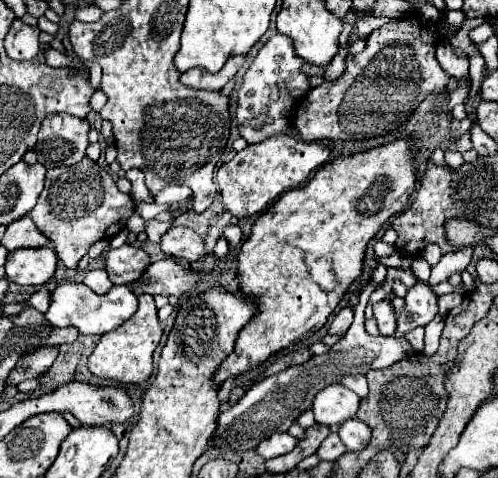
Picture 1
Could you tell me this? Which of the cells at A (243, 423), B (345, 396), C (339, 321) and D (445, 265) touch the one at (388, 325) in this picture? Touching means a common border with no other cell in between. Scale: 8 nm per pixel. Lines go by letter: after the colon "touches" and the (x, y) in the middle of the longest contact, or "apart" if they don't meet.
A: touches (387, 335)
B: apart
C: apart
D: apart

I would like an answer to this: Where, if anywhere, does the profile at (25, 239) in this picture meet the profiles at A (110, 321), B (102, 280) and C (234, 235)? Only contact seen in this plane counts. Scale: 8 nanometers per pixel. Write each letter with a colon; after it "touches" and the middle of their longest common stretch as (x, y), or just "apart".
A: apart
B: apart
C: apart

